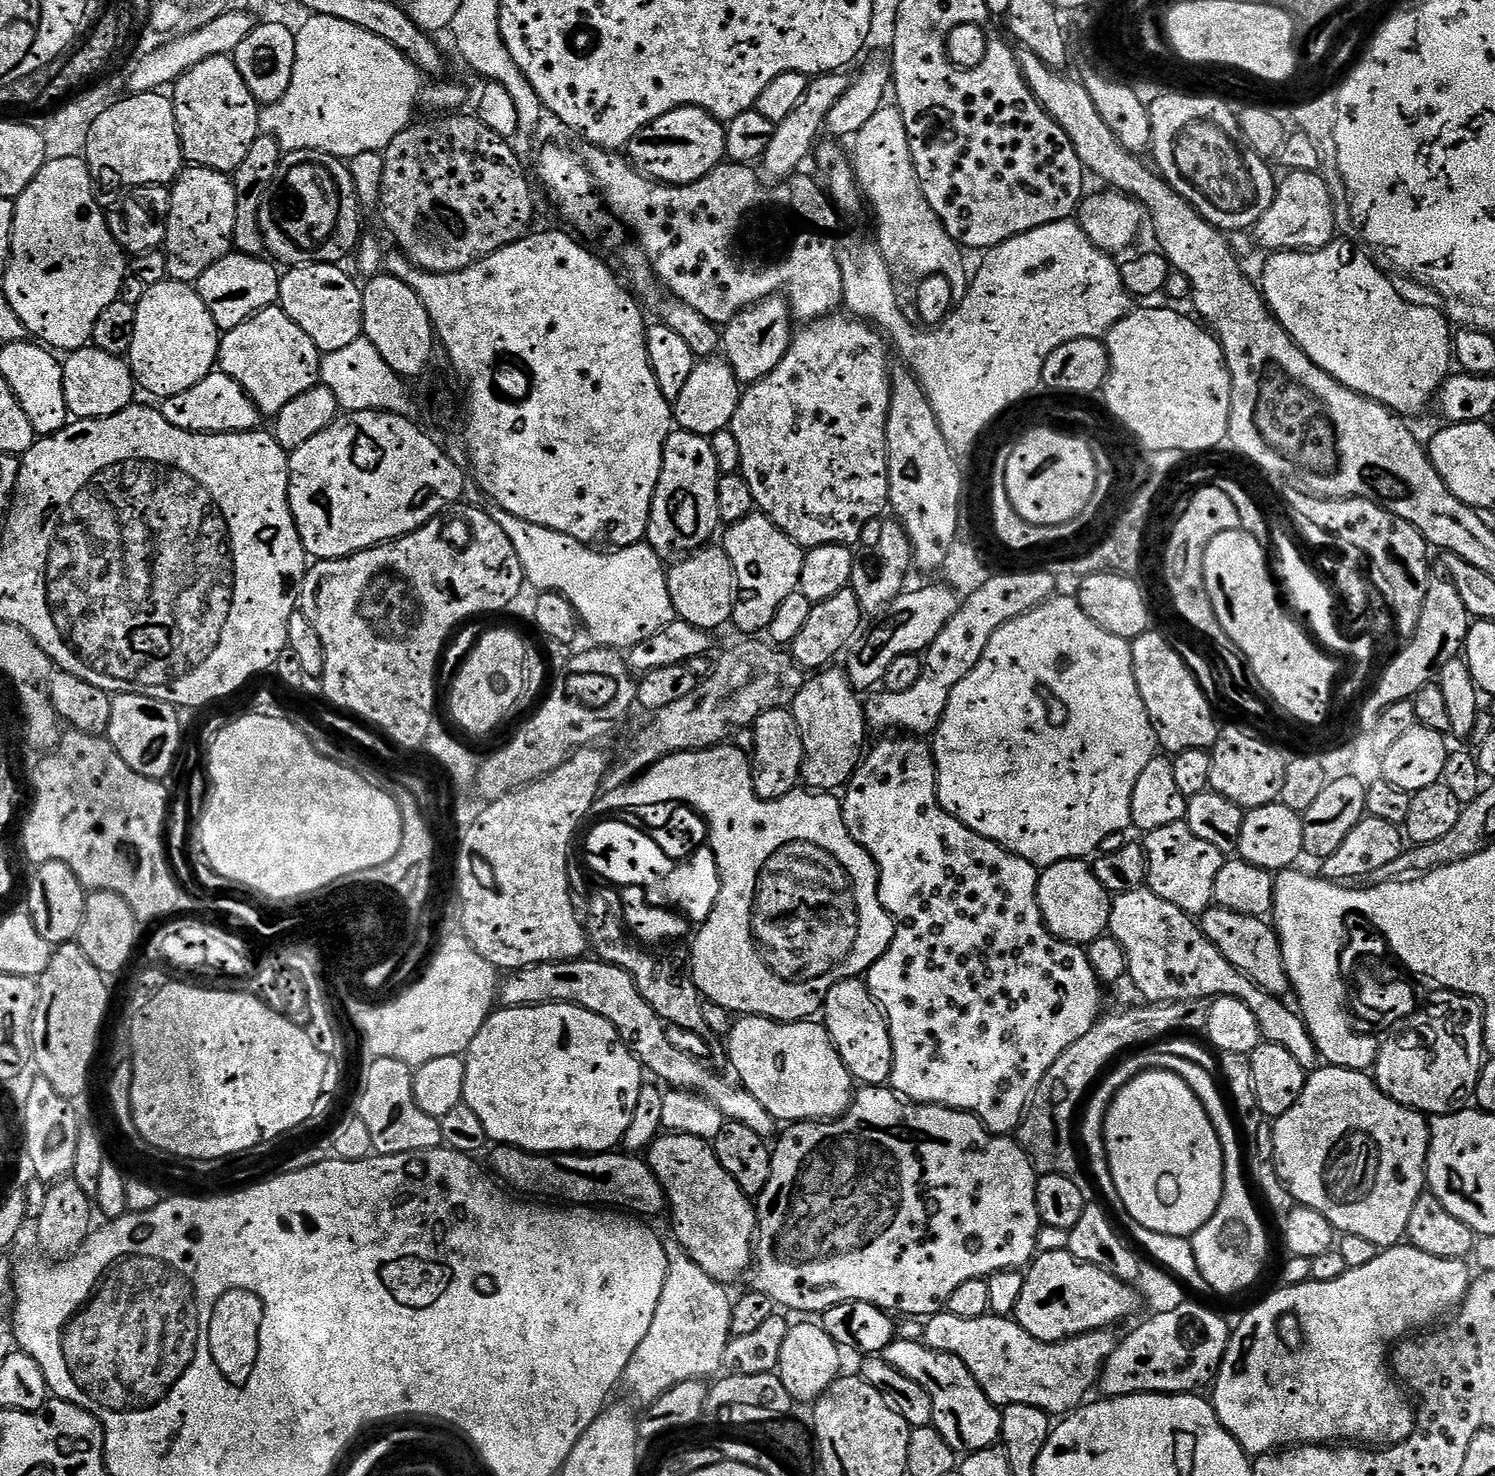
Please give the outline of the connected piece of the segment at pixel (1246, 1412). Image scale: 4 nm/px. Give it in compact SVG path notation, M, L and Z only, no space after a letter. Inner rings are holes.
M1397 1246L1381 1251L1374 1258L1374 1262L1369 1262L1366 1266L1349 1268L1346 1274L1342 1274L1342 1278L1334 1278L1334 1282L1318 1282L1311 1279L1306 1284L1280 1286L1277 1292L1270 1293L1261 1304L1254 1305L1241 1318L1237 1328L1235 1325L1231 1329L1228 1349L1220 1363L1220 1370L1216 1373L1214 1387L1211 1389L1212 1396L1210 1395L1210 1403L1216 1410L1220 1424L1252 1458L1272 1454L1289 1446L1328 1446L1333 1442L1359 1442L1364 1446L1401 1444L1407 1440L1412 1427L1416 1425L1416 1414L1413 1405L1408 1405L1409 1397L1405 1389L1397 1383L1390 1371L1390 1349L1401 1338L1407 1337L1411 1333L1408 1332L1411 1328L1416 1328L1419 1324L1428 1324L1431 1320L1438 1319L1443 1312L1451 1313L1463 1301L1470 1283L1466 1265L1464 1260L1434 1258L1434 1254L1426 1254L1411 1246Z

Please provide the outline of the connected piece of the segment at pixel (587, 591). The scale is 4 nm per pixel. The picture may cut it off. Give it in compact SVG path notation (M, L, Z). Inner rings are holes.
M489 503L486 511L494 522L498 522L498 526L502 526L502 530L506 530L506 538L510 538L514 551L518 553L518 562L522 562L525 581L540 592L557 592L565 596L580 617L583 631L592 635L593 645L627 650L650 638L650 634L658 634L662 626L670 626L670 622L677 619L674 602L670 602L665 561L646 542L608 550L612 552L595 552L592 549L595 547L583 540L575 540L546 526L534 526L534 522L526 522L522 518L514 518L514 514L502 510L497 504Z

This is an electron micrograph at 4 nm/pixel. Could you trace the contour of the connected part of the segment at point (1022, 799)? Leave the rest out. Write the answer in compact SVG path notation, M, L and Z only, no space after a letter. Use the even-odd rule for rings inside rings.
M1053 595L1044 604L1030 610L1027 616L1006 622L1006 626L1002 626L988 639L978 666L974 666L974 670L970 670L970 674L966 674L966 678L954 686L944 711L944 720L936 727L930 740L932 756L936 759L936 793L941 806L970 830L987 840L993 840L1016 856L1029 860L1040 870L1063 860L1078 860L1088 858L1088 855L1091 857L1107 836L1123 828L1131 829L1130 798L1134 794L1134 782L1138 782L1138 774L1142 774L1147 764L1158 755L1156 731L1134 678L1131 643L1110 634L1110 630L1102 630L1098 622L1090 622L1082 606L1071 595L1060 595Z

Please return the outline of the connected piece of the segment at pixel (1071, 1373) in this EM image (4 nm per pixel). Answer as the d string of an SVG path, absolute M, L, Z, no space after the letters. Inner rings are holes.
M941 1310L935 1316L927 1317L922 1343L942 1354L954 1354L954 1358L962 1358L962 1362L966 1362L966 1370L974 1374L978 1386L982 1386L986 1398L990 1398L992 1404L1038 1406L1038 1410L1048 1413L1053 1418L1063 1418L1081 1407L1089 1399L1088 1391L1099 1385L1100 1371L1104 1369L1105 1362L1118 1343L1118 1336L1114 1333L1112 1330L1084 1332L1072 1340L1047 1344L1031 1336L1015 1319L1006 1316L989 1314L982 1318L958 1318L958 1314Z

